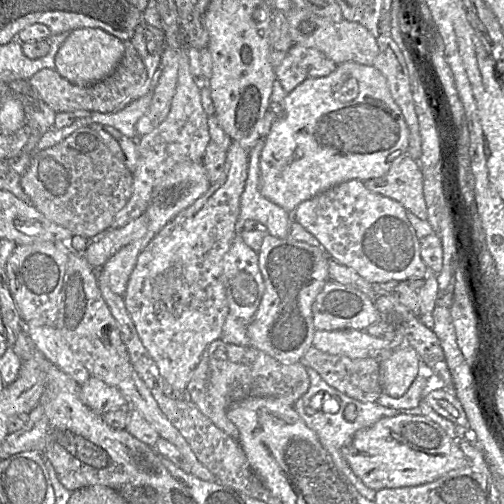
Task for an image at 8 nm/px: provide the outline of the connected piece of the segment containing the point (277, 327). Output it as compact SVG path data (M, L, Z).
M265 234L258 252L258 265L265 290L257 312L247 328L250 346L284 364L300 362L312 346L314 333L312 304L329 278L329 255L322 247L292 238Z

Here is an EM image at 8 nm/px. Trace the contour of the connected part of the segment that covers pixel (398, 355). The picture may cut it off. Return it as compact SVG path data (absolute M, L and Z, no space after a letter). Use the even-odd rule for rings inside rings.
M411 346L400 347L380 365L380 384L382 392L398 398L403 396L416 379L421 359Z

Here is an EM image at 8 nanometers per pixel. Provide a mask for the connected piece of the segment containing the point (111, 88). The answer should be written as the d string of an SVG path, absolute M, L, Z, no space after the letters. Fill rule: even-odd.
M130 40L124 41L125 52L115 71L104 80L88 86L79 86L62 77L56 69L44 68L28 80L28 84L45 104L58 112L75 110L117 112L149 91L149 78L142 58Z

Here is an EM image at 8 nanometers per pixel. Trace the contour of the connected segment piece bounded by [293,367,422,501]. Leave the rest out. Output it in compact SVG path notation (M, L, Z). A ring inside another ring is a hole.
M306 367L306 370L309 376L310 385L307 392L294 403L293 407L295 411L304 421L306 426L316 433L322 446L332 457L335 465L350 480L356 490L366 499L374 501L377 491L367 487L351 470L342 455L343 447L350 443L354 435L359 430L374 425L382 418L393 417L399 414L422 415L421 409L419 406L409 409L394 409L381 406L377 402L360 402L328 385L313 368ZM318 392L325 392L336 398L339 402L339 410L336 413L326 413L322 410L315 411L313 408L311 408L309 405L310 400Z

